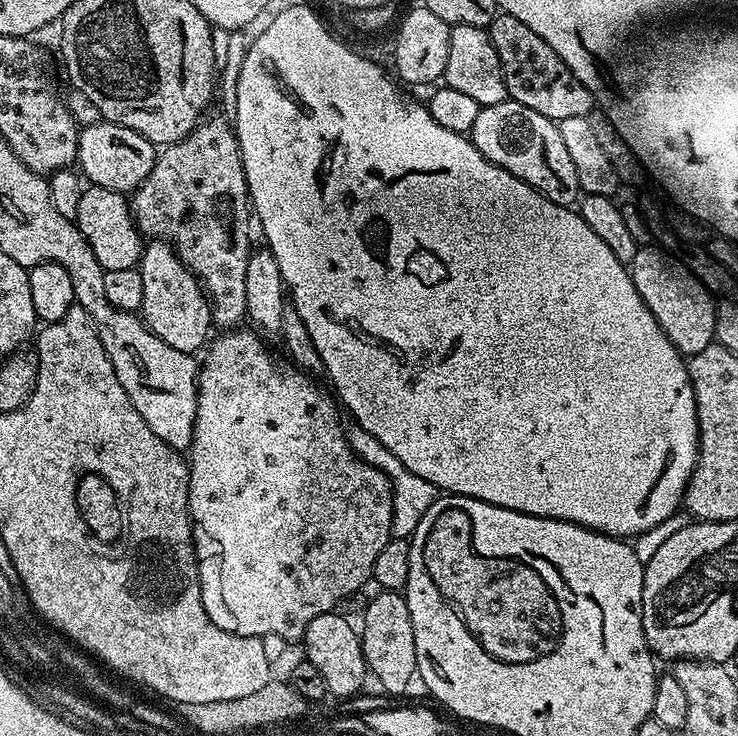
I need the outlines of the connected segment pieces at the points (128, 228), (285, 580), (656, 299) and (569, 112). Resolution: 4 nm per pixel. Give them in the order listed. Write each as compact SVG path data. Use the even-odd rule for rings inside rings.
M95 186L85 187L82 202L78 202L78 214L74 223L80 227L80 233L86 242L90 242L90 250L94 250L94 258L98 258L105 272L130 270L139 265L145 241L132 219L130 200L125 193Z
M228 330L220 334L217 340L215 337L215 339L207 345L206 351L203 353L203 356L205 355L204 360L202 356L202 363L198 368L198 375L196 377L196 417L194 418L192 430L192 445L186 450L186 463L188 466L188 515L194 525L195 531L199 533L199 535L201 532L206 539L213 540L213 542L216 543L216 552L220 555L220 600L224 603L227 614L232 618L232 631L239 636L262 637L266 634L278 634L278 637L284 638L288 642L294 642L294 640L299 641L301 637L303 637L306 626L310 626L310 622L314 622L314 618L318 618L318 614L326 614L327 612L333 611L337 606L340 606L336 604L342 603L347 596L354 595L364 583L369 583L372 575L372 567L378 559L378 554L381 554L383 547L388 544L389 540L393 539L392 515L394 514L394 498L392 497L392 483L386 474L382 474L377 468L370 466L348 445L346 424L345 421L340 421L341 409L338 407L337 401L333 399L331 395L328 397L327 394L312 381L313 377L299 367L279 368L279 366L276 365L275 358L268 353L267 346L263 344L265 341L261 339L255 331L252 331L253 333L240 331L241 330Z
M637 247L630 265L632 282L642 302L654 314L660 329L673 347L687 358L706 350L714 342L714 322L718 319L716 301L708 287L692 272L687 272L675 255L667 256L660 248Z
M498 14L486 31L490 42L494 42L509 100L522 102L522 106L530 106L530 110L538 110L538 114L557 122L566 118L591 117L594 101L590 90L570 74L566 62L562 62L562 58L558 58L558 54L554 54L554 50L550 50L550 46L546 46L530 26L526 26L526 22Z

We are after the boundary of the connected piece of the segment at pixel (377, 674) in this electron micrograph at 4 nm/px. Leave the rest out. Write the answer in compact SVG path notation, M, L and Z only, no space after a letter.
M377 591L377 596L364 608L364 625L359 625L360 645L364 651L367 671L389 692L396 696L408 688L416 671L414 622L410 622L408 603L399 591Z

